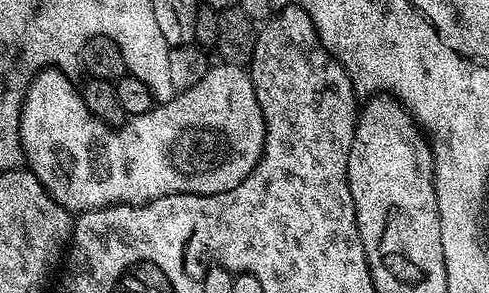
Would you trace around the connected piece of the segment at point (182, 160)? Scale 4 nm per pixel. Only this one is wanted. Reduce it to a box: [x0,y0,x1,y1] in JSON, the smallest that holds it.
[18,61,266,213]

